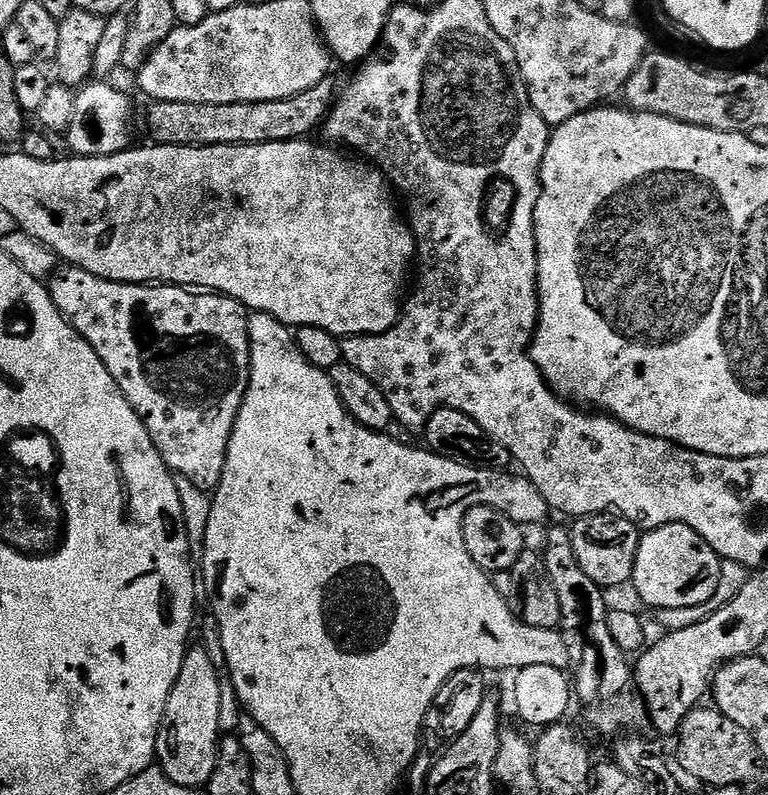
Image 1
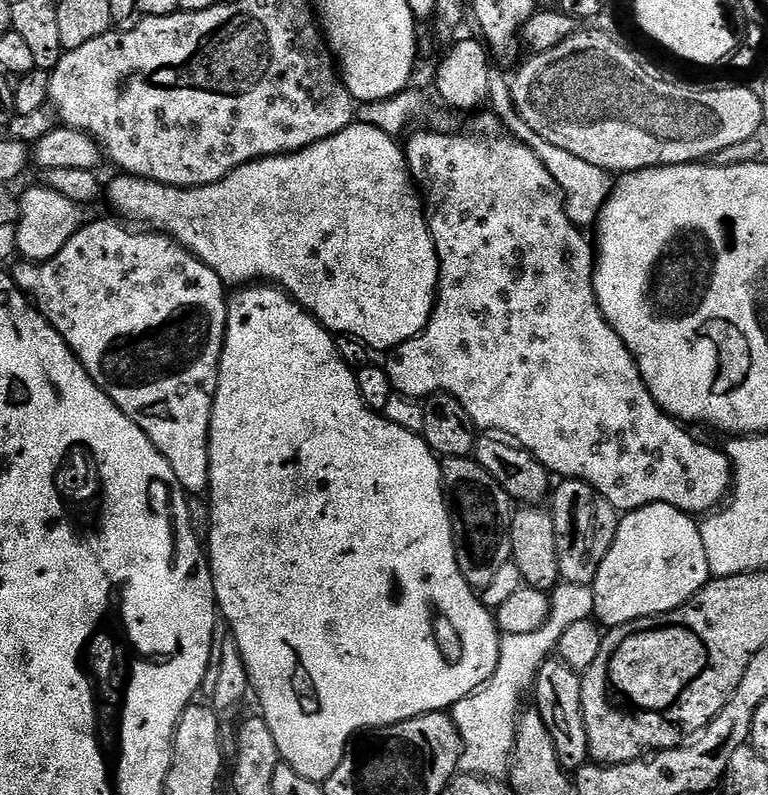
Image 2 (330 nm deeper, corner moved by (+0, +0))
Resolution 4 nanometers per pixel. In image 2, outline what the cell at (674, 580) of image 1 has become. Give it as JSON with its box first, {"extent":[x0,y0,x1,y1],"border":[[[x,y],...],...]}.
{"extent":[590,504,709,629],"border":[[[647,504],[644,508],[635,508],[621,519],[614,542],[606,558],[602,558],[602,566],[598,566],[598,574],[590,586],[594,594],[595,619],[609,629],[643,616],[661,616],[681,608],[709,579],[706,546],[702,546],[700,526],[689,513],[679,512],[669,504]]]}

